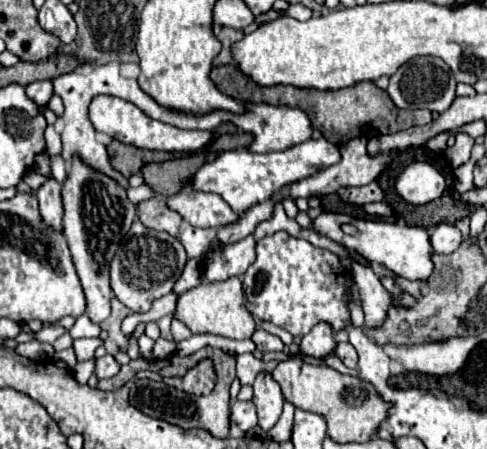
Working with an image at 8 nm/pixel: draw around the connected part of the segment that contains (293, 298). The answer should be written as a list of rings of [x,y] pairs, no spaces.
[[[285,231],[265,235],[257,241],[257,261],[247,269],[243,291],[247,309],[257,321],[269,321],[287,331],[311,331],[319,321],[327,321],[341,331],[351,325],[347,301],[355,299],[355,281],[331,251],[317,249],[309,241]]]

